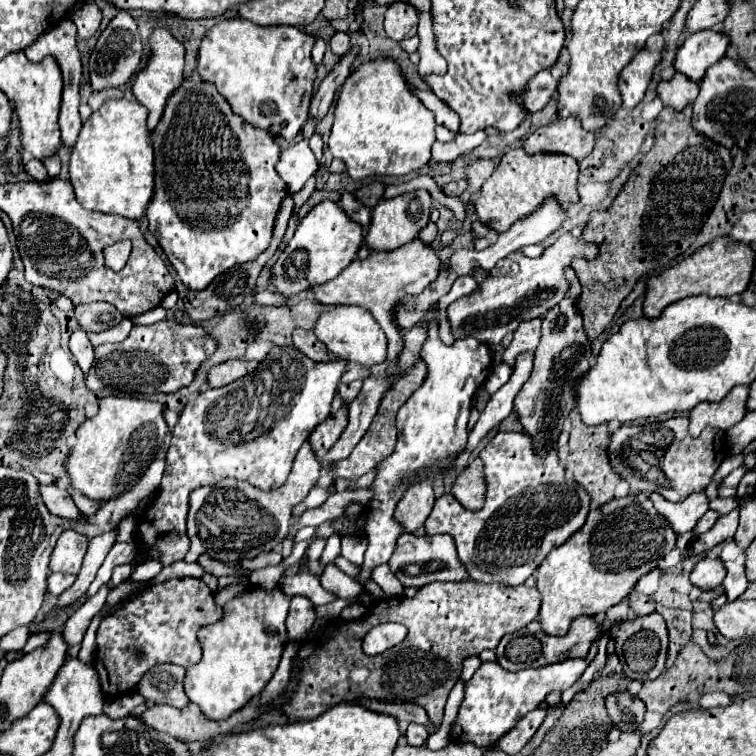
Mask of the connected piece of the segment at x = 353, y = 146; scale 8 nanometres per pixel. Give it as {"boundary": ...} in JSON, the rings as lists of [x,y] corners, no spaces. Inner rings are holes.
{"boundary":[[[380,57],[362,63],[344,81],[334,107],[328,149],[346,163],[346,171],[356,181],[370,175],[406,175],[430,161],[434,127],[434,113],[410,91],[400,65]]]}

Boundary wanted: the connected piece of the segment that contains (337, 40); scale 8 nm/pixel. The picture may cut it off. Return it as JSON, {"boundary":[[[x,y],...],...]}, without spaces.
{"boundary":[[[342,31],[334,33],[334,37],[330,39],[330,49],[336,55],[344,55],[348,51],[348,47],[350,47],[350,37],[346,33],[342,33]]]}

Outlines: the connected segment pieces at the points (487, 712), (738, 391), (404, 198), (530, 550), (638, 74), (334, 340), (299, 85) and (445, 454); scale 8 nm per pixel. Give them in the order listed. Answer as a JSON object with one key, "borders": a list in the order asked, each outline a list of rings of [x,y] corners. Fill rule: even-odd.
{"borders":[[[[592,643],[590,653],[584,659],[564,659],[554,665],[544,665],[538,669],[522,669],[522,671],[506,671],[498,663],[482,663],[482,667],[474,673],[474,677],[466,683],[466,695],[458,711],[458,719],[452,727],[452,739],[460,743],[474,743],[478,747],[492,745],[492,741],[500,739],[506,731],[510,731],[518,717],[536,709],[538,703],[546,699],[546,695],[554,691],[566,691],[572,687],[590,661],[596,657],[598,645]]],[[[736,385],[720,403],[698,403],[690,411],[688,433],[692,437],[698,437],[706,427],[728,429],[736,425],[746,415],[746,399],[748,399],[748,387]]],[[[426,189],[408,191],[394,199],[380,199],[380,203],[372,211],[372,221],[366,233],[366,245],[372,251],[392,251],[396,247],[410,243],[412,239],[416,239],[418,231],[426,227],[430,219],[430,203],[432,203],[432,197]]],[[[498,431],[478,457],[484,463],[484,507],[478,511],[470,511],[462,507],[462,503],[454,495],[442,495],[440,499],[436,499],[436,505],[428,515],[424,529],[428,535],[448,533],[454,537],[458,559],[464,563],[472,581],[520,585],[536,571],[536,567],[554,547],[562,545],[584,525],[586,515],[590,511],[590,497],[576,481],[568,481],[564,477],[564,467],[558,461],[556,447],[546,449],[546,455],[538,455],[532,437],[526,433]]],[[[642,49],[628,63],[628,67],[622,69],[622,73],[618,77],[618,87],[620,87],[622,101],[624,101],[622,103],[624,109],[632,109],[642,101],[644,91],[652,79],[652,71],[660,63],[660,57],[662,57],[660,53],[648,53]]],[[[336,305],[336,307],[330,307],[328,311],[322,311],[322,315],[318,315],[316,319],[314,333],[330,349],[330,353],[334,353],[336,357],[354,361],[362,367],[372,367],[386,359],[386,343],[388,343],[386,335],[382,333],[372,313],[364,307]]],[[[240,17],[220,21],[212,29],[208,29],[202,39],[198,53],[198,73],[204,81],[214,83],[218,91],[228,99],[232,109],[248,123],[260,129],[270,129],[274,135],[282,135],[286,141],[294,141],[308,117],[308,103],[312,99],[316,65],[310,59],[310,51],[314,47],[314,41],[316,39],[312,35],[292,25],[260,27]]],[[[432,305],[432,311],[426,315],[428,331],[426,341],[420,349],[420,359],[428,367],[428,375],[424,383],[412,393],[412,397],[398,409],[398,443],[394,453],[380,463],[376,481],[372,483],[372,489],[376,497],[370,501],[370,517],[366,521],[364,533],[368,537],[368,551],[364,555],[364,569],[360,575],[360,581],[370,579],[370,571],[376,565],[388,563],[396,539],[404,529],[392,519],[394,507],[398,499],[404,495],[404,491],[410,485],[400,485],[398,481],[402,477],[414,477],[414,473],[420,467],[428,465],[444,465],[450,467],[450,455],[456,455],[464,449],[468,439],[468,415],[472,407],[472,397],[478,391],[478,387],[486,381],[492,365],[490,351],[486,345],[482,345],[476,339],[458,339],[452,345],[444,345],[438,337],[438,305]]]]}

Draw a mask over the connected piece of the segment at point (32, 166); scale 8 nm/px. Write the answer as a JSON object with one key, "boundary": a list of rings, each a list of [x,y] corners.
{"boundary":[[[30,159],[30,161],[24,165],[24,169],[26,169],[26,173],[28,173],[32,179],[36,179],[36,181],[46,181],[46,179],[48,179],[48,171],[46,171],[44,163],[38,161],[38,159]]]}

